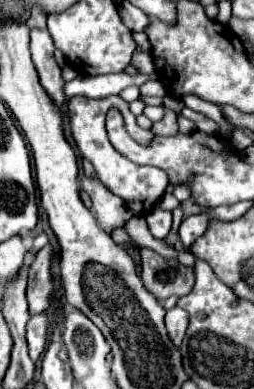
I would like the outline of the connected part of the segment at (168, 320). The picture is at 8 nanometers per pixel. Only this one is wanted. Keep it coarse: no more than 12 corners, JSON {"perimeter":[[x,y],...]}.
{"perimeter":[[179,307],[165,315],[165,329],[173,345],[181,345],[187,311]]}

